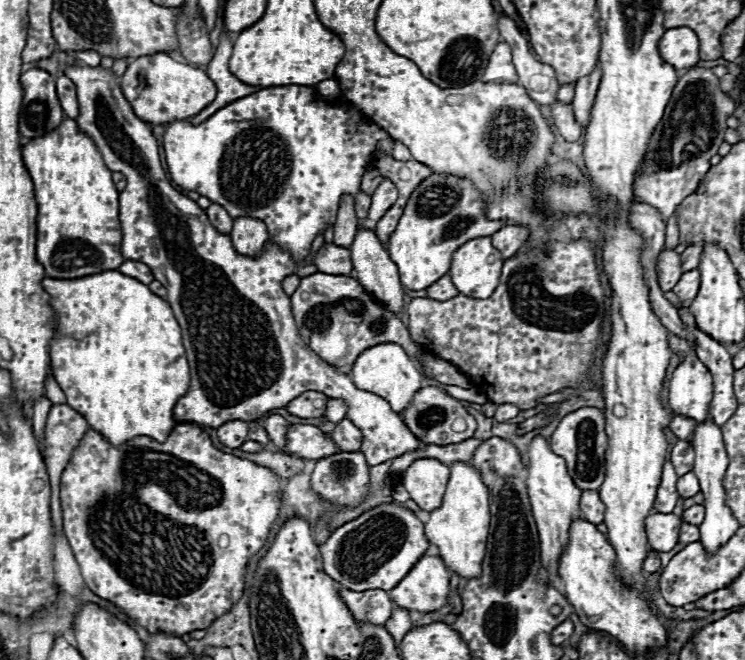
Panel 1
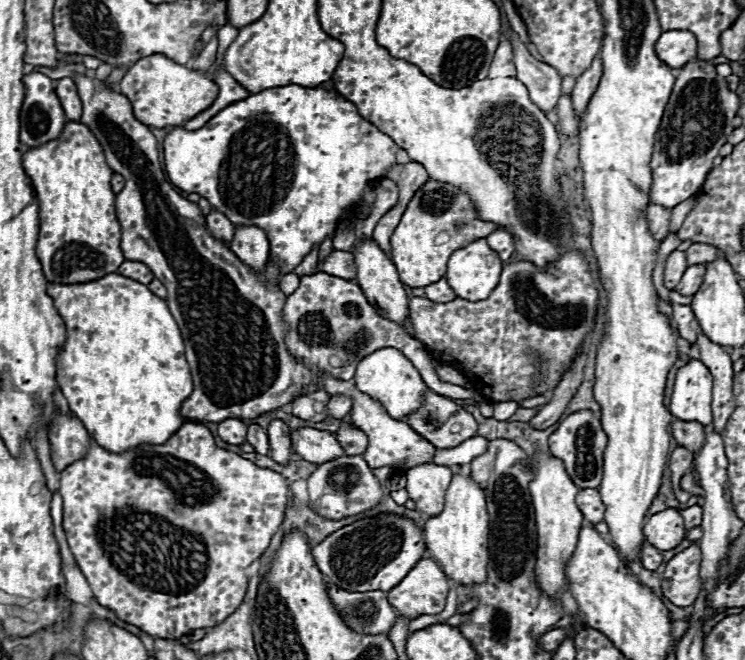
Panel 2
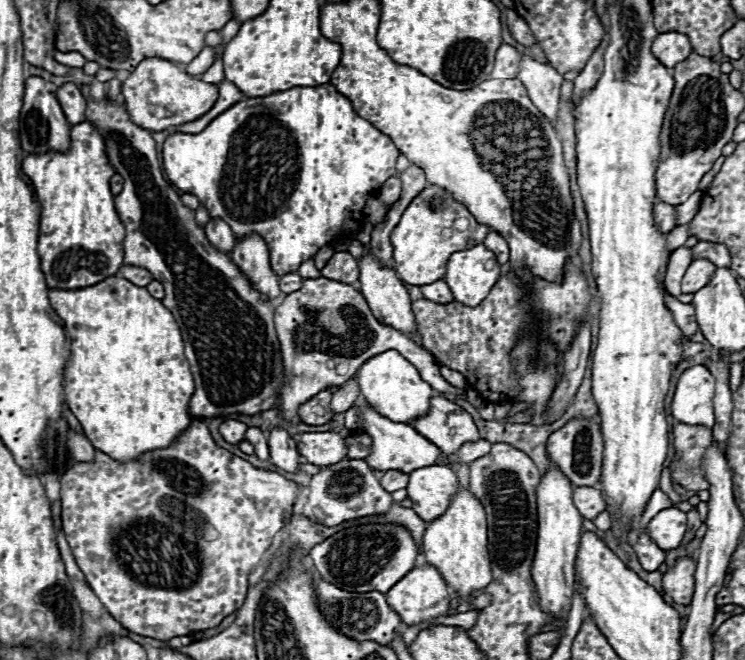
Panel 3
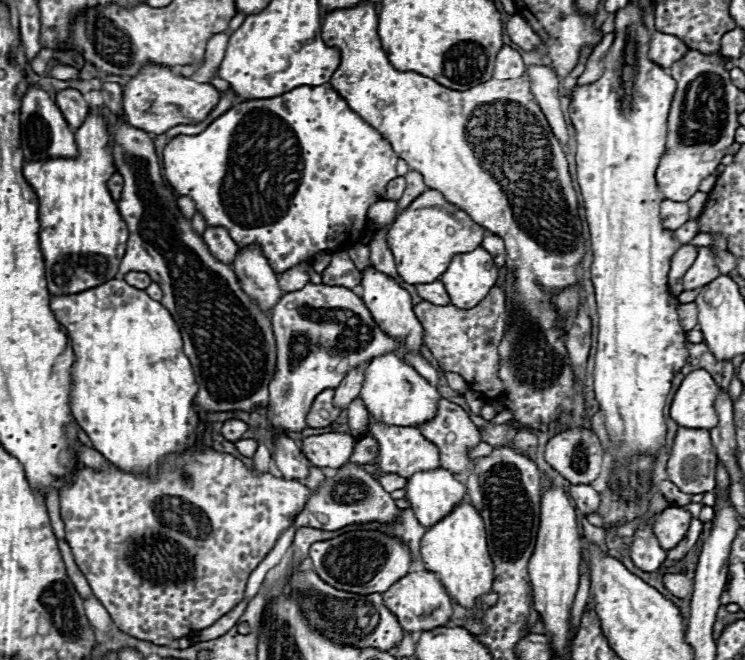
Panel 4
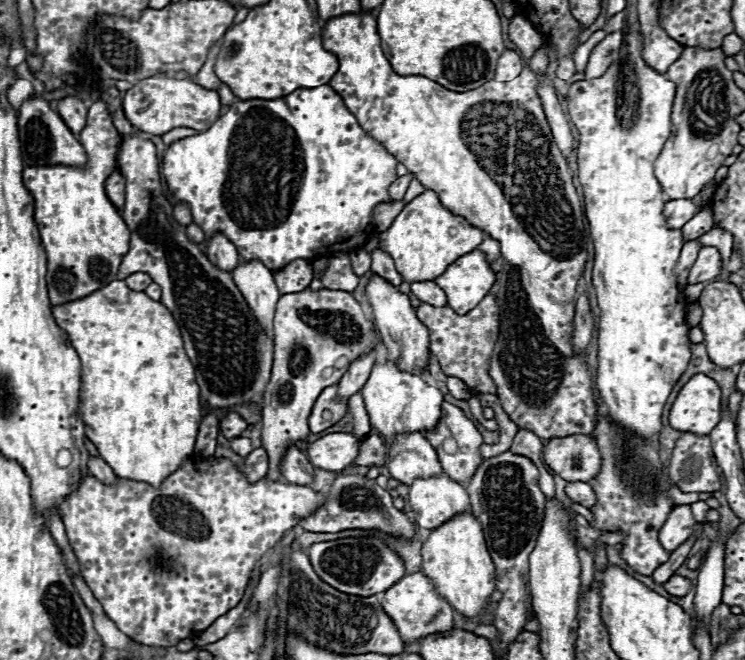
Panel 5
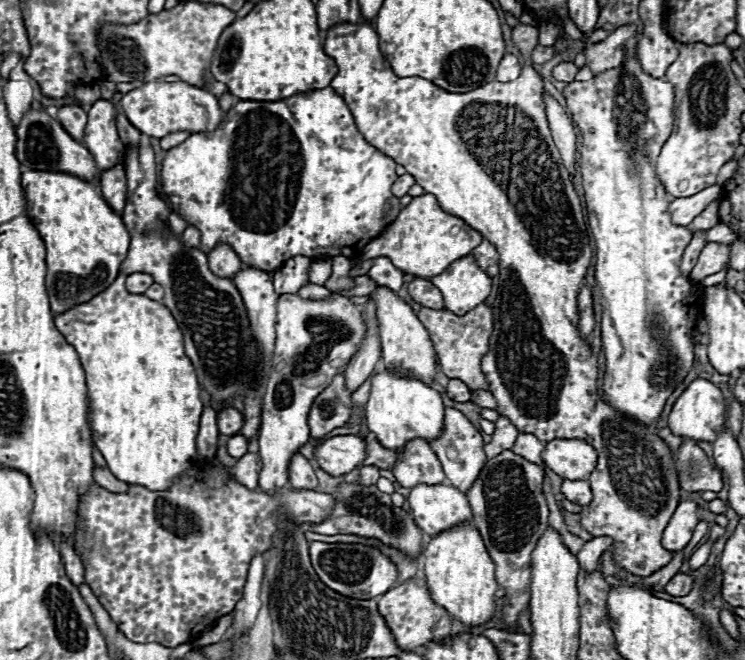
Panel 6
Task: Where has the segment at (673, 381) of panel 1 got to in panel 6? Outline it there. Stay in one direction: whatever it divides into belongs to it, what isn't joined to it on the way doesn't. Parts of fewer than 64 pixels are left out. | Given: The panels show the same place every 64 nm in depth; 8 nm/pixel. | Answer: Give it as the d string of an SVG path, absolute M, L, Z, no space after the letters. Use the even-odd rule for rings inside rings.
M696 378L694 382L686 386L686 390L676 400L668 416L672 434L682 436L682 438L692 438L692 440L706 440L706 442L714 442L714 436L718 428L724 424L724 420L726 420L724 418L724 396L718 386L714 386L710 380L704 380L704 378Z

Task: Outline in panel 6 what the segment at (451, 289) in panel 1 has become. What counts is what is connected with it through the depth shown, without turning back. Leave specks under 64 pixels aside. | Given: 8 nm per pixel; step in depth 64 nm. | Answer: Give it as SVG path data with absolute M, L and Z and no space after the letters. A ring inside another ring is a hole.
M412 280L408 286L408 292L414 298L414 302L418 302L420 306L444 308L442 292L438 288L434 288L434 284L430 280Z

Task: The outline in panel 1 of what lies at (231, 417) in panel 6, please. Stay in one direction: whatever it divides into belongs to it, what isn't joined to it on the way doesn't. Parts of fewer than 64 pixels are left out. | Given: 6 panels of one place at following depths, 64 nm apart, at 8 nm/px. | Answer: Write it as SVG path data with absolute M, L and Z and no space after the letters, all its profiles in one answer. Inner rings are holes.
M232 420L218 428L218 440L228 448L240 448L246 442L246 436L248 436L248 424L242 420Z

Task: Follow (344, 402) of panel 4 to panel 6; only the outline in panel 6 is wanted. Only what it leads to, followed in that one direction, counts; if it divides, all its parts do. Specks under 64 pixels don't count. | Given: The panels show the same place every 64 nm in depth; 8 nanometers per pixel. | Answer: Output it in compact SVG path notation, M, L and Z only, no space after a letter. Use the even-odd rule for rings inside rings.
M368 302L364 308L364 322L368 326L366 344L352 356L352 360L346 366L344 378L346 378L346 390L354 392L358 390L368 376L374 372L374 366L380 358L380 336L378 336L378 324L376 324L376 306L374 302Z

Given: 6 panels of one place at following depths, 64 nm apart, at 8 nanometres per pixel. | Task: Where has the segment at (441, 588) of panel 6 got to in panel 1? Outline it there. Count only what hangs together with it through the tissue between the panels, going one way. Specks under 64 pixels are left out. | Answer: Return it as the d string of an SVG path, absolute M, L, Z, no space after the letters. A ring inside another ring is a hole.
M452 462L450 470L452 472L442 506L430 512L430 520L426 522L424 530L430 544L438 546L440 558L448 568L452 568L464 578L474 578L482 572L482 560L486 550L486 536L490 524L488 488L472 462Z

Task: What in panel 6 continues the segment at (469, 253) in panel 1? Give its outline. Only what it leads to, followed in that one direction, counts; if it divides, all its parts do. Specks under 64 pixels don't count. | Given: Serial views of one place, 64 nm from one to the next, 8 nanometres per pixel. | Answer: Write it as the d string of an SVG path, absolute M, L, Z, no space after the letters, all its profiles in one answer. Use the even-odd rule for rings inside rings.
M472 254L452 262L430 282L442 292L446 310L458 316L464 316L480 302L484 302L492 288L492 278L478 266Z

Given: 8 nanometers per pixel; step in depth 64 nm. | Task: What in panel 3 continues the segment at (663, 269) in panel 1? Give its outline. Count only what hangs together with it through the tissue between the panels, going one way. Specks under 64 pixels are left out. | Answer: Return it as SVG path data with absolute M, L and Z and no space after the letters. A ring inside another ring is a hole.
M676 248L672 254L670 254L670 262L668 262L668 268L666 268L666 278L664 278L664 286L666 290L672 294L672 296L678 296L680 294L680 280L686 272L686 268L690 266L692 262L692 254L690 254L690 248Z

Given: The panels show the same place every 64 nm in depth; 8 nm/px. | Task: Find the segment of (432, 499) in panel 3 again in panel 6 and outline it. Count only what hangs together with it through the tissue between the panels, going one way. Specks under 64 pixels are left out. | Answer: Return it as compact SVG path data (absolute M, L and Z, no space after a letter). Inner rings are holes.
M418 484L412 488L408 502L414 522L430 536L472 520L466 494L450 484Z

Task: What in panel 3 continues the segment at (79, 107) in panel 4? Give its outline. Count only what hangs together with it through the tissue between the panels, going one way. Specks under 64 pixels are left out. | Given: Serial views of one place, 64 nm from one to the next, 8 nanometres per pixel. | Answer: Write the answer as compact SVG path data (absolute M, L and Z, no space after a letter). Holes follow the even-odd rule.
M66 82L62 84L58 90L56 90L56 98L60 100L60 106L68 118L68 122L74 126L74 124L80 124L84 122L84 110L86 110L86 100L84 96L80 94L80 88L72 82Z

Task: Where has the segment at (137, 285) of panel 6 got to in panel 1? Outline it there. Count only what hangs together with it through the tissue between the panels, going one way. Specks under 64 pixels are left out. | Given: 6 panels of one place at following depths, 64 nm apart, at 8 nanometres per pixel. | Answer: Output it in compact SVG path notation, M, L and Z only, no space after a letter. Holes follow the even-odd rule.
M126 260L118 270L120 270L122 274L130 276L130 278L136 278L136 280L138 280L138 282L142 282L142 284L150 284L150 282L154 280L154 276L152 276L150 268L148 268L146 264L142 264L142 262Z

